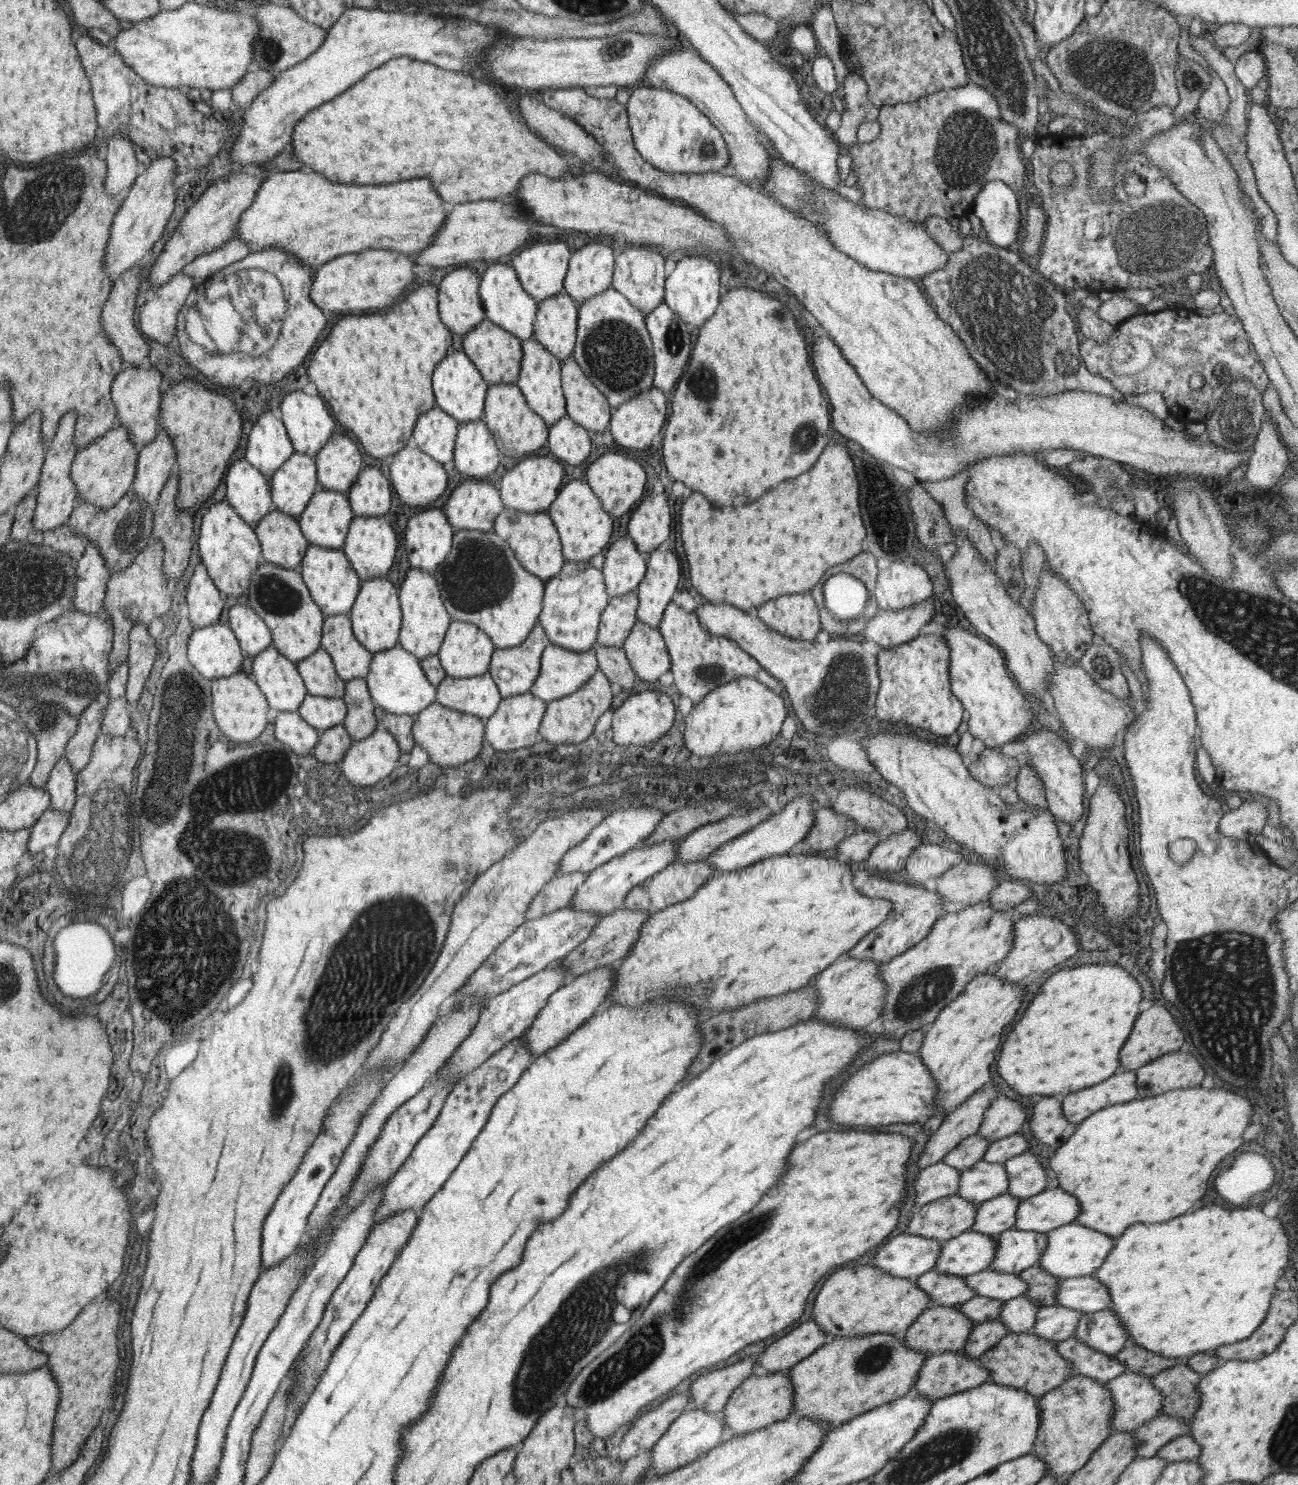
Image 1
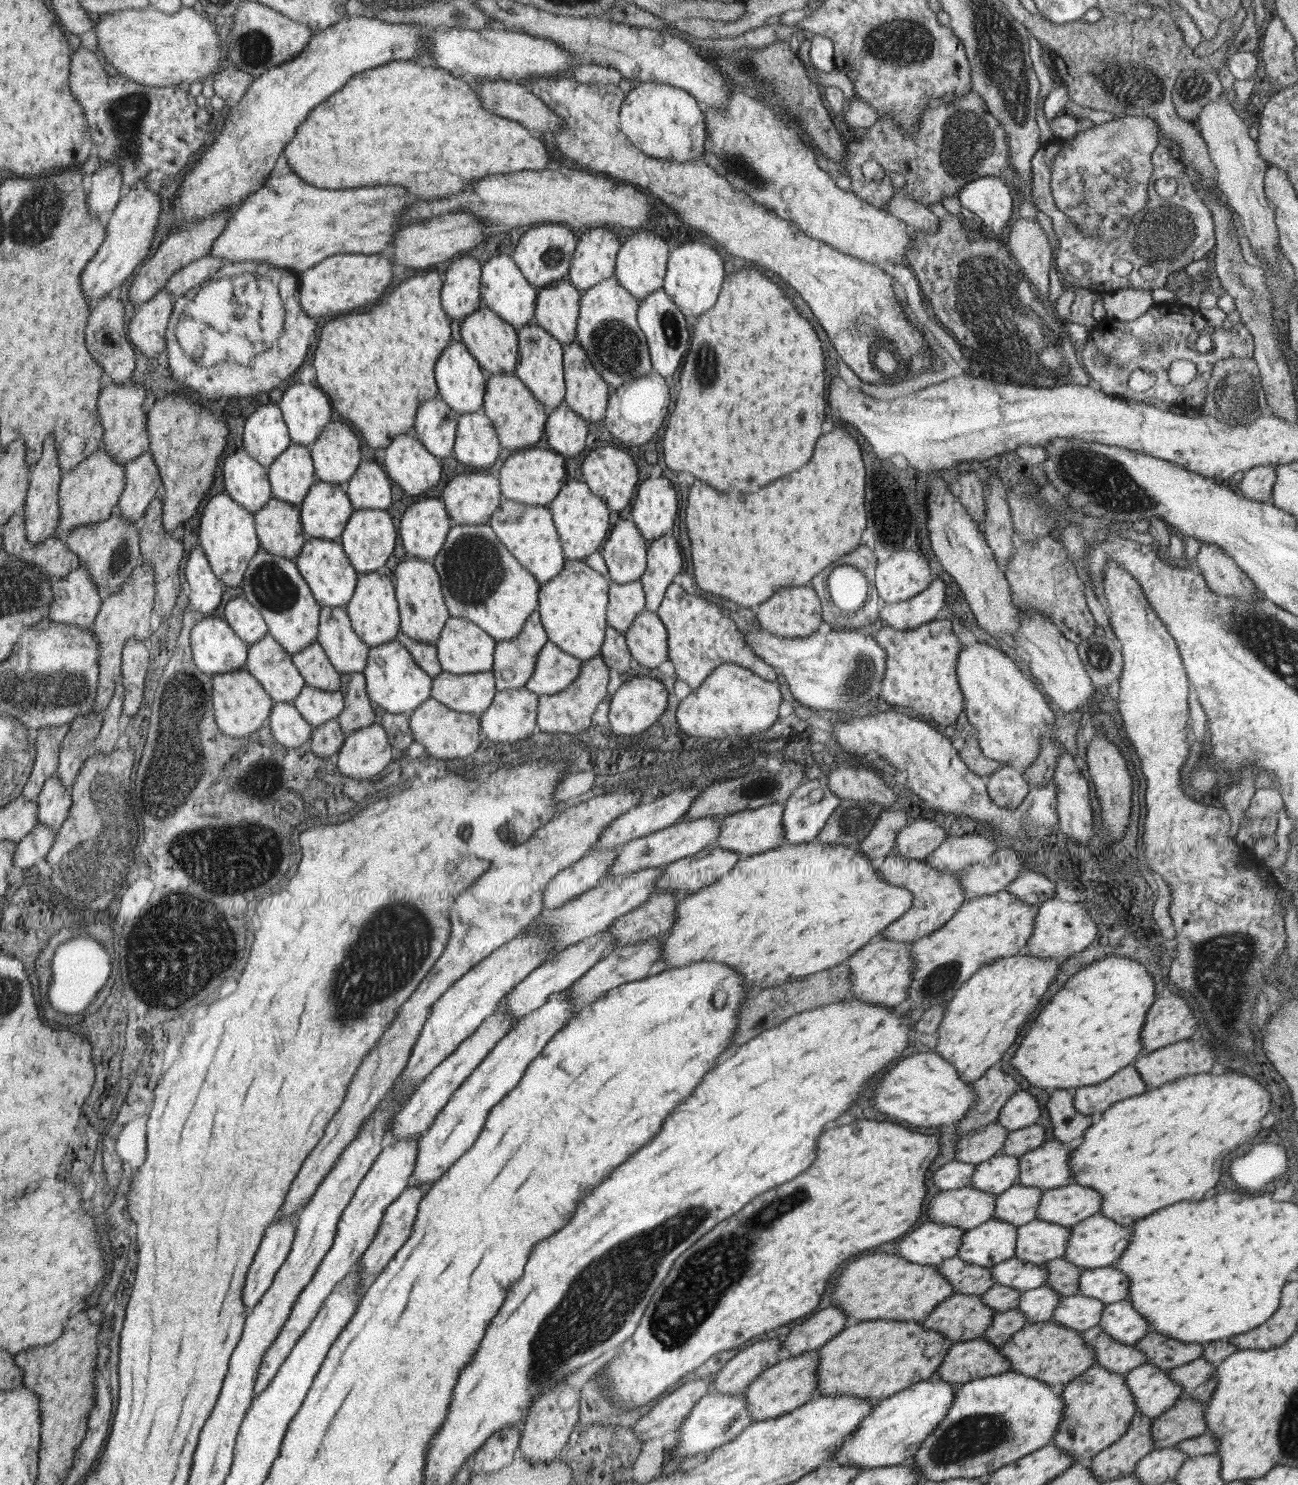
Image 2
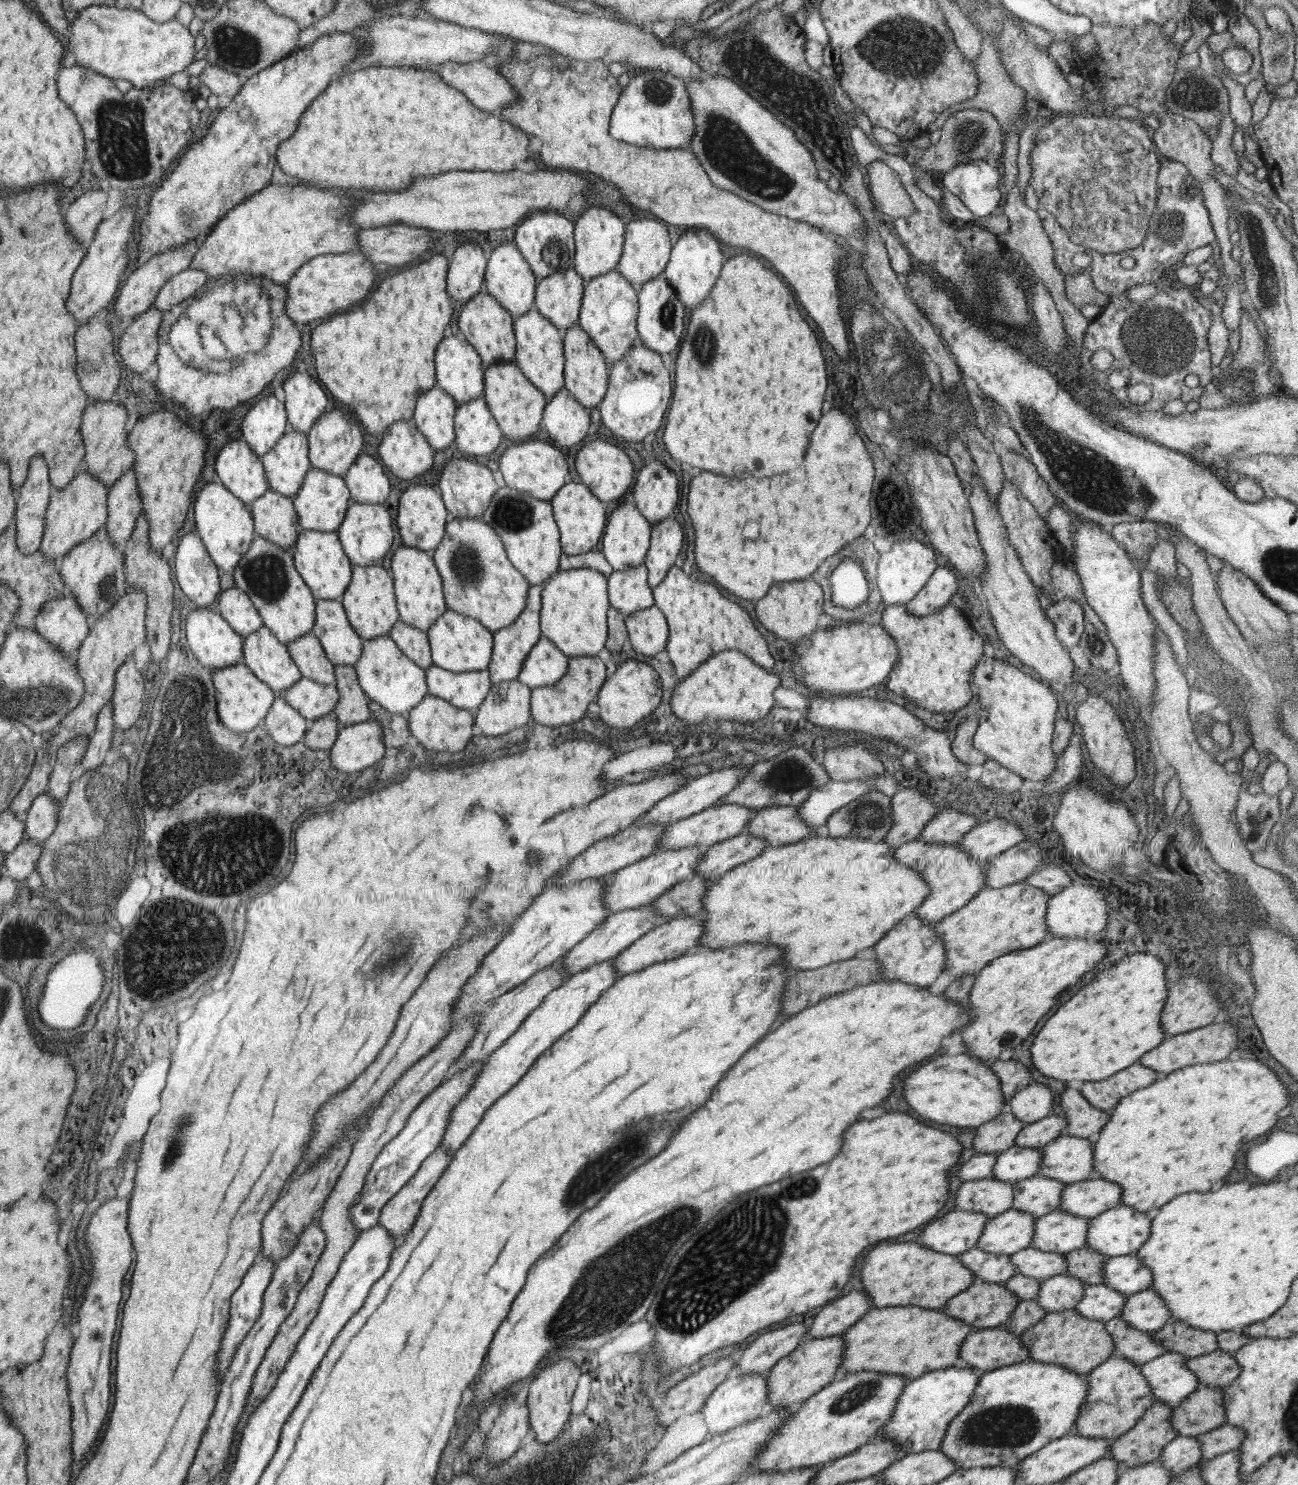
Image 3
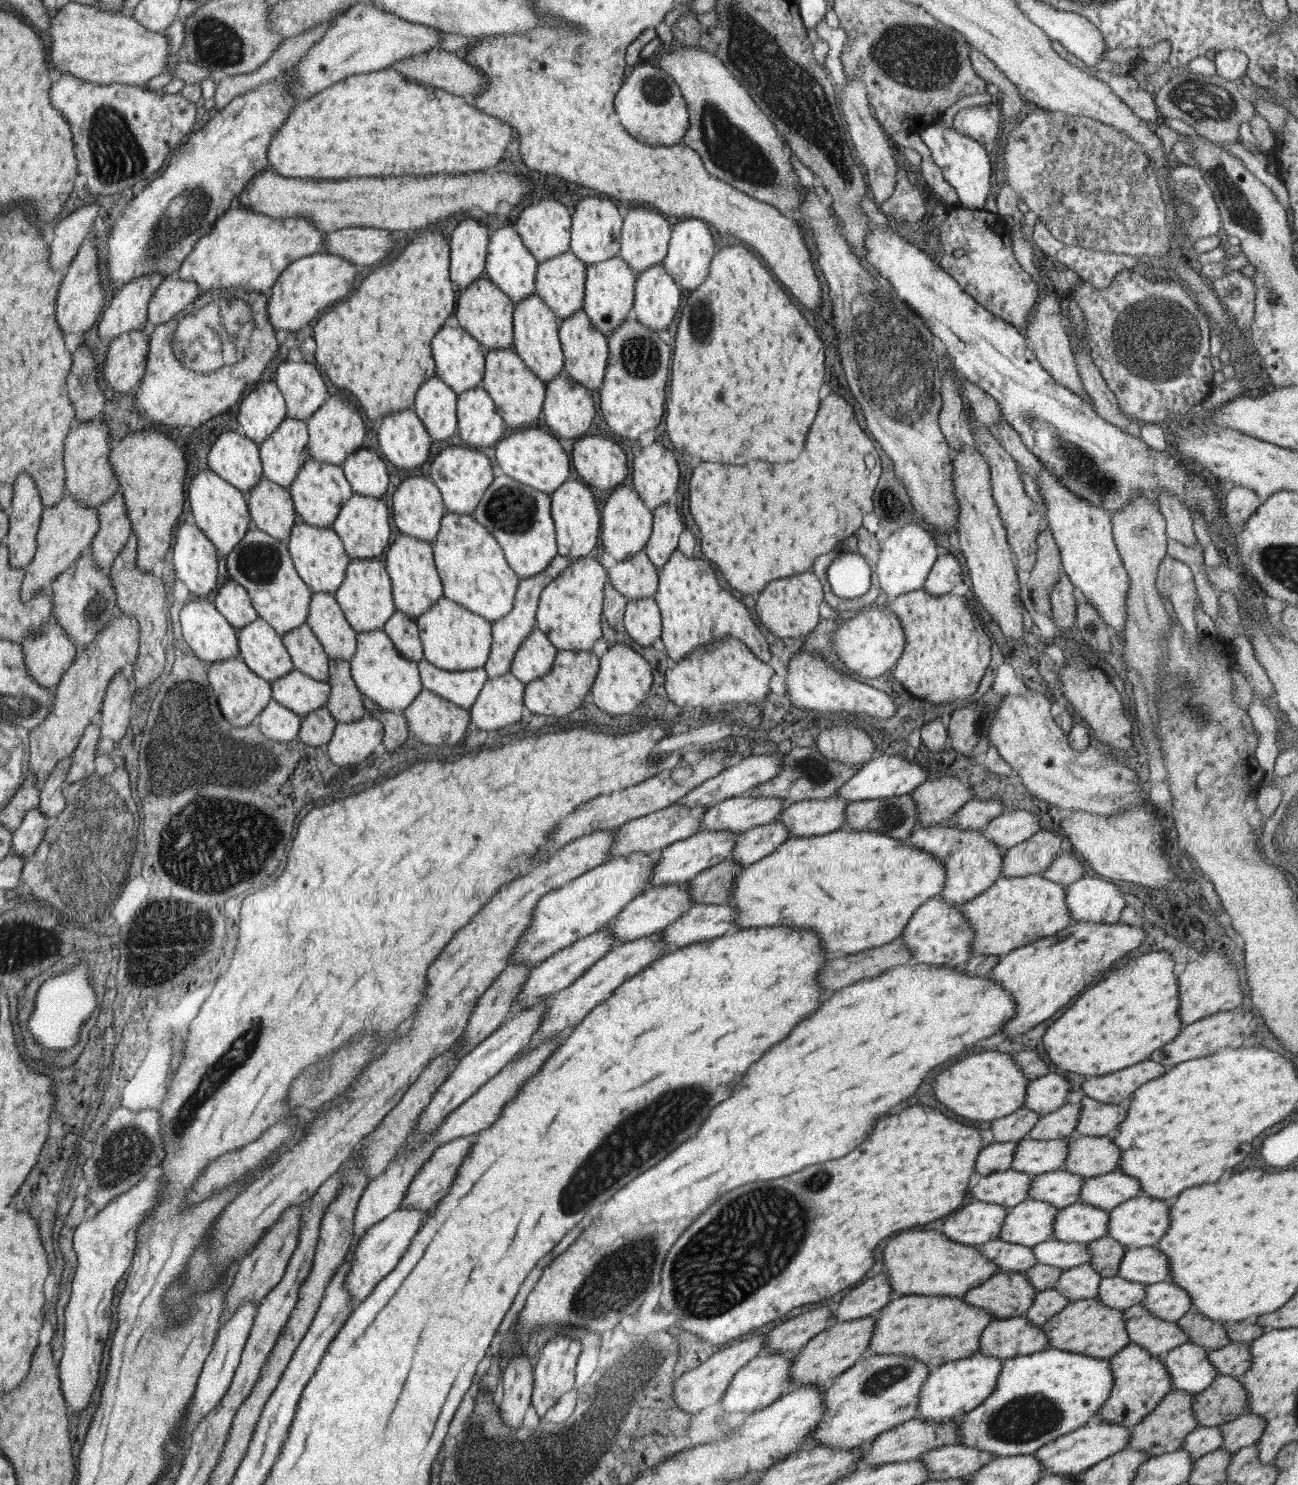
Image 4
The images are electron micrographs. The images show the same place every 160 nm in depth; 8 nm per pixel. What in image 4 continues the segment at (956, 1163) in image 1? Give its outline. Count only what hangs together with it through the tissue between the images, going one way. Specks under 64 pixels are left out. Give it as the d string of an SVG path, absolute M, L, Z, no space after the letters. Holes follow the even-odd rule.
M1029 1108L1015 1110L1003 1118L990 1121L993 1142L1018 1142L1026 1138L1026 1134L1038 1121L1039 1114Z

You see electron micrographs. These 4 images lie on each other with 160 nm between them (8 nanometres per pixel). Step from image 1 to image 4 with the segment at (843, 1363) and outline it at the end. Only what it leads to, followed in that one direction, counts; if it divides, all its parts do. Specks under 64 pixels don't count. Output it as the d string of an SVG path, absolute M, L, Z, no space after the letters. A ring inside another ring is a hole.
M905 1294L893 1297L875 1313L867 1354L912 1356L929 1368L973 1354L985 1326L994 1320L990 1312L969 1306L962 1297Z

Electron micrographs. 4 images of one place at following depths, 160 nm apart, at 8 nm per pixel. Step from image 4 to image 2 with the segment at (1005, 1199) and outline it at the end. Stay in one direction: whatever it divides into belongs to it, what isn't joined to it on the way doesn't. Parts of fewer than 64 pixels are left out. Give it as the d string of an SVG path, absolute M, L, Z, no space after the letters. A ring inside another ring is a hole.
M970 1185L939 1191L929 1201L926 1222L969 1230L992 1218L996 1195L981 1192Z

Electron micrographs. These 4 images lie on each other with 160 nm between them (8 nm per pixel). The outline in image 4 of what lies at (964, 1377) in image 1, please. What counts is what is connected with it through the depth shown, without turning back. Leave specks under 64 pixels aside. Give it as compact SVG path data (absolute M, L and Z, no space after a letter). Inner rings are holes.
M1024 1315L991 1320L978 1338L976 1352L1005 1359L1025 1356L1048 1348L1048 1340L1039 1326L1030 1324Z

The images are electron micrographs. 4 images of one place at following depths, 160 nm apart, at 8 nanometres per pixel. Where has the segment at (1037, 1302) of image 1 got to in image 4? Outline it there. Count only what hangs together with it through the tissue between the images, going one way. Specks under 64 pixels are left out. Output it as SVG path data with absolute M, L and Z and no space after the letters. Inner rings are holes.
M1105 1236L1086 1243L1090 1259L1088 1264L1100 1278L1115 1276L1118 1271L1120 1258L1123 1256L1126 1246L1121 1246L1118 1242Z

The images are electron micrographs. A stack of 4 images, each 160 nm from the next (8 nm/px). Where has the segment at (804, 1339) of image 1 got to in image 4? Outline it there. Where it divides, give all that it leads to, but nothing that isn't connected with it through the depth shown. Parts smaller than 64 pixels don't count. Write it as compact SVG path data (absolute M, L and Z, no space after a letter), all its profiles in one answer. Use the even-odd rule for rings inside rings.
M883 1271L867 1278L841 1297L832 1312L832 1322L845 1322L875 1314L894 1297L891 1292Z

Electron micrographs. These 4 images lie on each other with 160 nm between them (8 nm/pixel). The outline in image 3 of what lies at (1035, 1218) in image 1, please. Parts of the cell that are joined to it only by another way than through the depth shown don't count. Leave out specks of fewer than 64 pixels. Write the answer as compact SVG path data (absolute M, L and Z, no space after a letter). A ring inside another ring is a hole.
M1094 1176L1084 1181L1063 1185L1058 1210L1079 1218L1093 1218L1119 1204L1121 1187Z

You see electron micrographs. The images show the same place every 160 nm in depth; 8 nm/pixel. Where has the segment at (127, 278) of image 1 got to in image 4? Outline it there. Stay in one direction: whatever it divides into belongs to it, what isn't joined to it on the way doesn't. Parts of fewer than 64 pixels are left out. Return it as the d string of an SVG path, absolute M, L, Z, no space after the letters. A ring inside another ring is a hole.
M79 345L75 348L68 374L67 391L72 405L76 408L78 422L99 416L105 398L101 388L97 386L97 368L87 345Z

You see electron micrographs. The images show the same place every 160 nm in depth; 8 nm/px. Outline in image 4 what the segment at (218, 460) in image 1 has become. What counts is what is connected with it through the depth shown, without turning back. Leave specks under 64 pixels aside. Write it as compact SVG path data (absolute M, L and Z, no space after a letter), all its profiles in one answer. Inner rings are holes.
M137 430L131 432L109 450L109 466L120 484L123 504L137 539L135 568L151 572L153 564L171 544L171 532L181 514L185 458L183 450L163 433Z

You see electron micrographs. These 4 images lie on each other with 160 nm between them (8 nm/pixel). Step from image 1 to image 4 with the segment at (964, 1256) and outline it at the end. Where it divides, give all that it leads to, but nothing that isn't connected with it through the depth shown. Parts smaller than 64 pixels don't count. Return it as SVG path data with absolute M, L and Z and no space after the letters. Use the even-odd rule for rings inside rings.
M1025 1199L1007 1209L998 1239L1029 1246L1051 1239L1052 1222L1058 1209L1042 1200Z

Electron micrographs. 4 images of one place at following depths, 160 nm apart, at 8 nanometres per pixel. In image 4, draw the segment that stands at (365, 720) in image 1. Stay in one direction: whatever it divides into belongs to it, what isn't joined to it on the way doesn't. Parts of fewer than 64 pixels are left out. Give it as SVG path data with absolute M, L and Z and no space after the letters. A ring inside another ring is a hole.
M328 659L327 682L331 686L331 693L323 707L337 723L353 722L363 716L361 696L352 681L350 664L341 659Z

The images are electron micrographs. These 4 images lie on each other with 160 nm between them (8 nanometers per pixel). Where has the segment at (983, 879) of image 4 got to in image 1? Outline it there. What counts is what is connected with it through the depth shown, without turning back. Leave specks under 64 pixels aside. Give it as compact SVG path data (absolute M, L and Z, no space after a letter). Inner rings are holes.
M883 876L865 880L863 886L859 888L859 892L861 896L867 898L888 900L893 910L887 914L887 918L877 928L873 928L869 934L860 938L853 949L846 953L847 957L851 957L851 959L886 963L920 942L929 933L931 926L935 924L939 916L950 908L935 891L929 892L919 885L917 887L917 884L904 881L901 883L887 882L887 880L883 880Z

